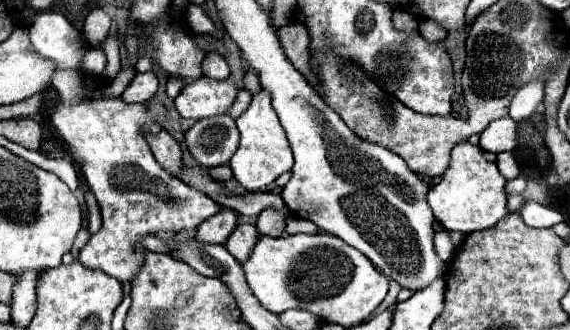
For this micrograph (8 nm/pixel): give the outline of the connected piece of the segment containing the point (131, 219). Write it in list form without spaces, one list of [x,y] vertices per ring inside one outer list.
[[[83,76],[83,84],[87,88],[87,96],[83,100],[79,100],[79,104],[75,106],[57,106],[51,120],[55,124],[55,128],[59,130],[59,134],[73,146],[79,162],[81,162],[81,170],[83,176],[89,184],[89,188],[93,190],[97,202],[99,202],[99,210],[101,210],[101,230],[95,232],[89,242],[85,244],[85,248],[81,248],[79,252],[79,262],[85,268],[91,270],[101,270],[113,278],[117,278],[121,284],[131,282],[137,272],[141,270],[141,266],[145,264],[145,254],[147,248],[145,244],[139,244],[143,236],[149,234],[163,234],[163,232],[187,232],[187,230],[195,230],[201,222],[205,222],[207,218],[215,216],[221,206],[215,204],[211,198],[207,198],[205,194],[193,190],[191,186],[185,186],[183,182],[179,182],[175,176],[171,176],[167,170],[163,170],[155,156],[151,154],[147,142],[141,136],[141,128],[147,120],[157,120],[157,118],[165,118],[167,110],[161,104],[125,104],[121,98],[109,98],[103,100],[99,90],[93,88],[93,84],[99,84],[101,78],[91,78],[91,76]]]

